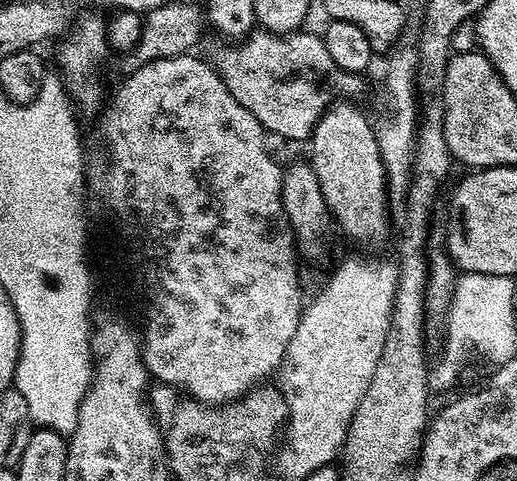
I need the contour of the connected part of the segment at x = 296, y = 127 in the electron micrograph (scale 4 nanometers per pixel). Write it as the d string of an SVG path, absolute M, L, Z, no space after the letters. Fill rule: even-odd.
M266 30L252 31L251 35L238 41L237 46L231 42L219 42L215 49L212 50L211 56L209 55L209 63L220 78L225 82L225 86L229 90L229 94L233 94L233 98L237 98L241 102L241 106L245 106L245 110L249 110L249 114L253 114L253 118L257 118L257 122L261 122L264 133L270 134L271 132L275 136L284 136L287 140L303 140L303 142L310 141L311 132L315 128L323 113L327 111L329 105L339 98L355 98L355 95L363 88L364 77L362 75L353 72L343 72L341 69L335 67L332 58L329 58L329 53L325 48L325 42L322 35L307 32L308 30L300 30L298 32L284 32L282 34L276 34L274 32L268 32Z

